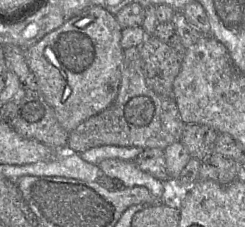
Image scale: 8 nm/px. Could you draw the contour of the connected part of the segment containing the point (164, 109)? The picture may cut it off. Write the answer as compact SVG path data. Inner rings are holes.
M139 47L123 50L123 56L117 97L108 108L69 133L68 152L80 154L91 148L106 145L165 150L169 145L181 141L185 124L174 98L158 95L147 85Z

